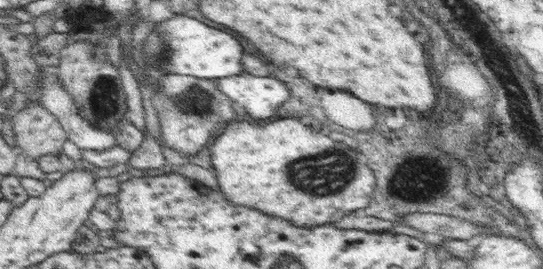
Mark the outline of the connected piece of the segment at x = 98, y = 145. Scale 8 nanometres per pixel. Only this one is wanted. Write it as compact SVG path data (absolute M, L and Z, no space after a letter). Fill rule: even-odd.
M44 68L39 97L41 105L59 119L68 140L80 151L107 151L117 145L114 135L96 129L80 116L72 94L63 88L56 68Z

